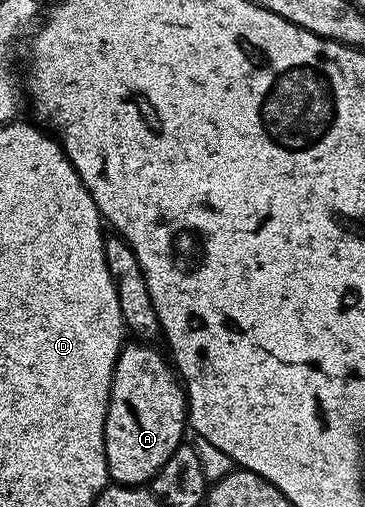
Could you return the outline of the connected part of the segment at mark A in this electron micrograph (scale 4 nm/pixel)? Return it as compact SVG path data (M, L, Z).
M131 342L119 351L103 431L107 474L116 484L146 485L185 440L187 394L168 357L160 352L147 342Z

